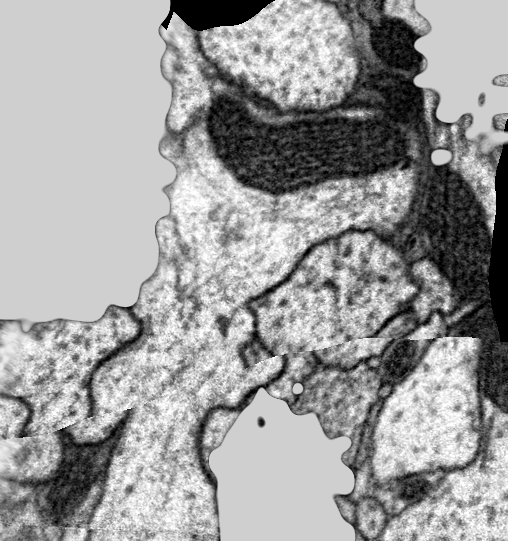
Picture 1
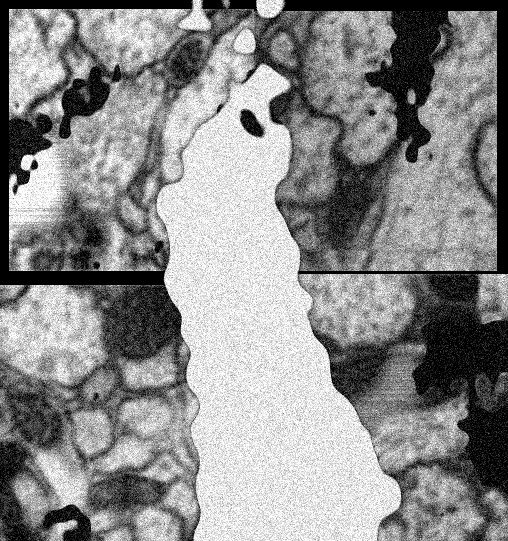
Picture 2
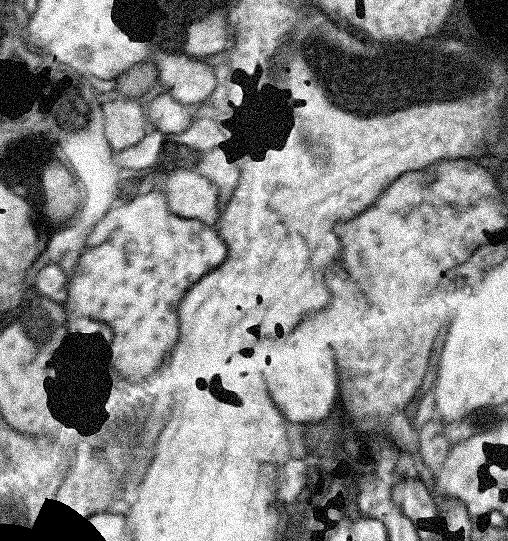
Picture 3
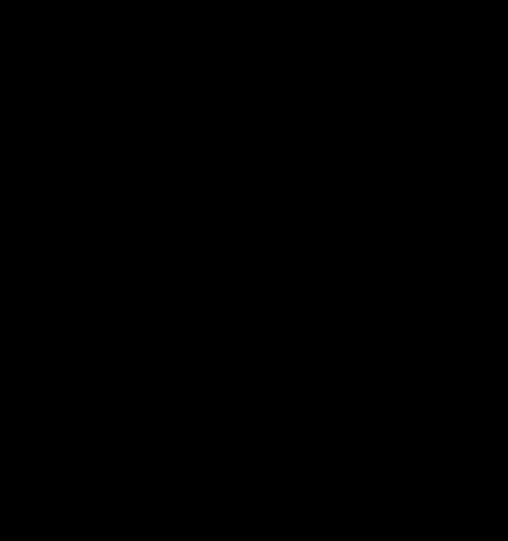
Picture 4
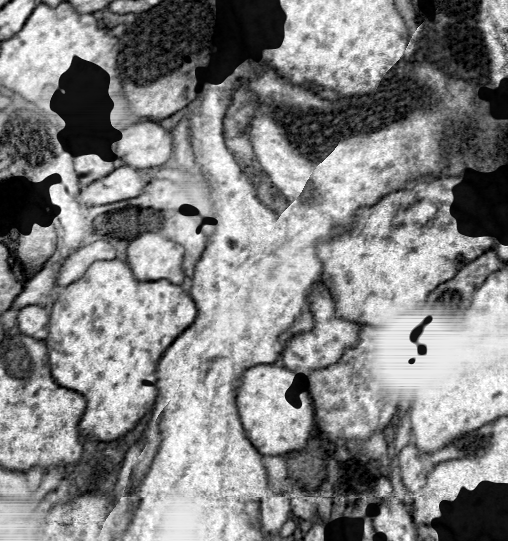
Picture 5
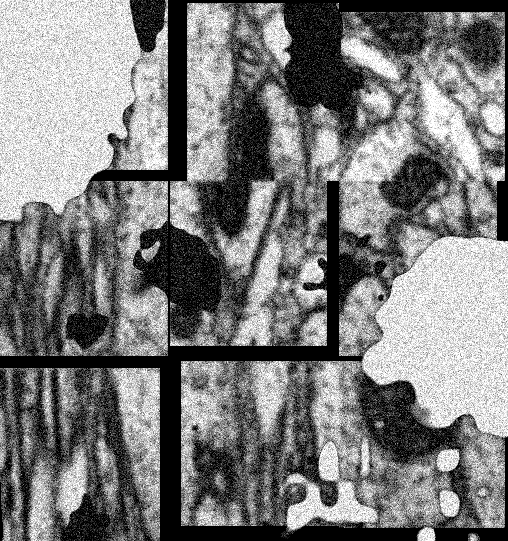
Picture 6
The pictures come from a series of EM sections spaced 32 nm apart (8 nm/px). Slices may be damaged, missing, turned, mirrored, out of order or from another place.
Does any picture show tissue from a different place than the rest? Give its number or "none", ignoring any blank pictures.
6

